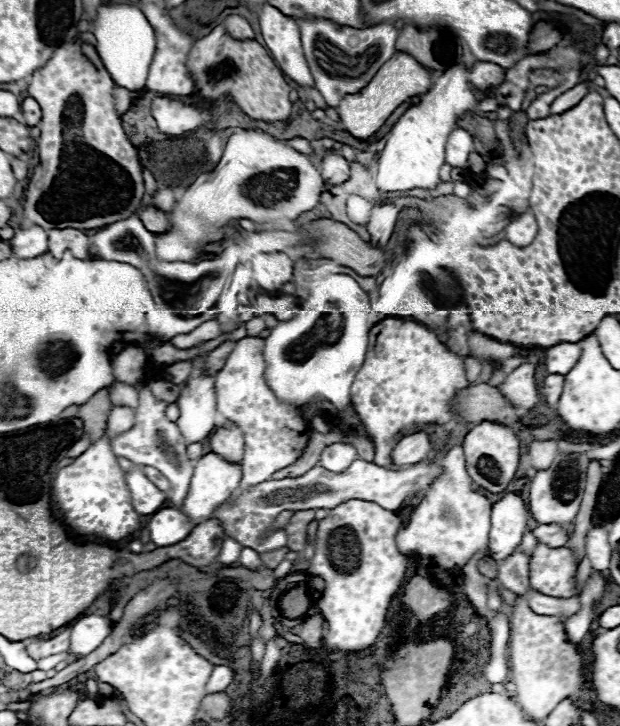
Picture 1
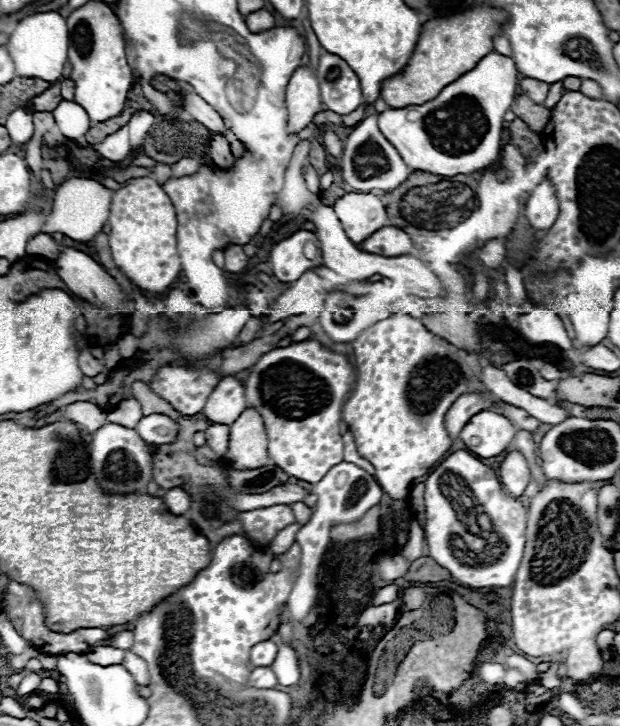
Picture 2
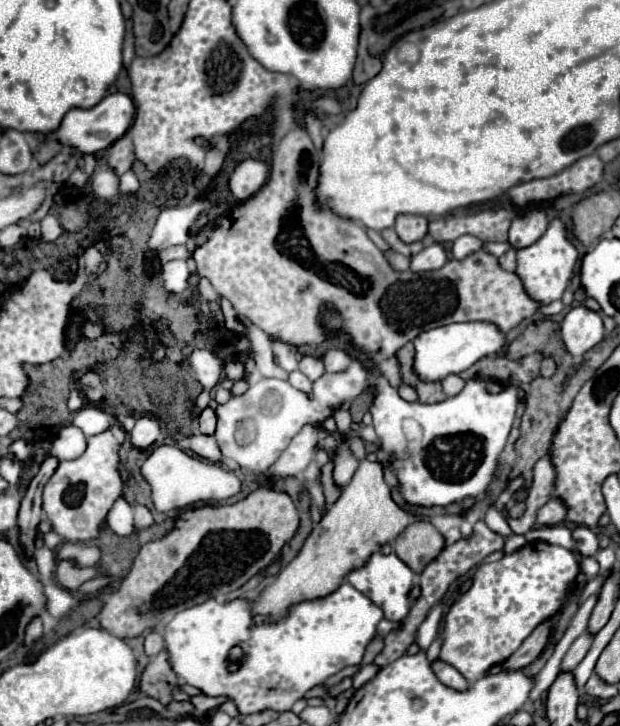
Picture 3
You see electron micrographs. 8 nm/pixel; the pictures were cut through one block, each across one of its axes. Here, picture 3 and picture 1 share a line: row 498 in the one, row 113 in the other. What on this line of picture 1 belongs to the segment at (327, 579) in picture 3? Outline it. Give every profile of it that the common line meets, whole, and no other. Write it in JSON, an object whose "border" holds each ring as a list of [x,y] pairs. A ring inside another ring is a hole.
{"border":[[[396,52],[396,56],[392,56],[378,70],[376,78],[372,78],[372,82],[364,90],[360,90],[360,94],[348,94],[340,100],[340,104],[336,106],[336,112],[340,116],[342,128],[350,132],[354,138],[360,138],[360,140],[370,138],[384,126],[384,122],[402,102],[406,102],[412,96],[426,94],[432,86],[432,80],[434,80],[434,74],[430,70],[424,70],[414,58],[408,58],[408,54]]]}

